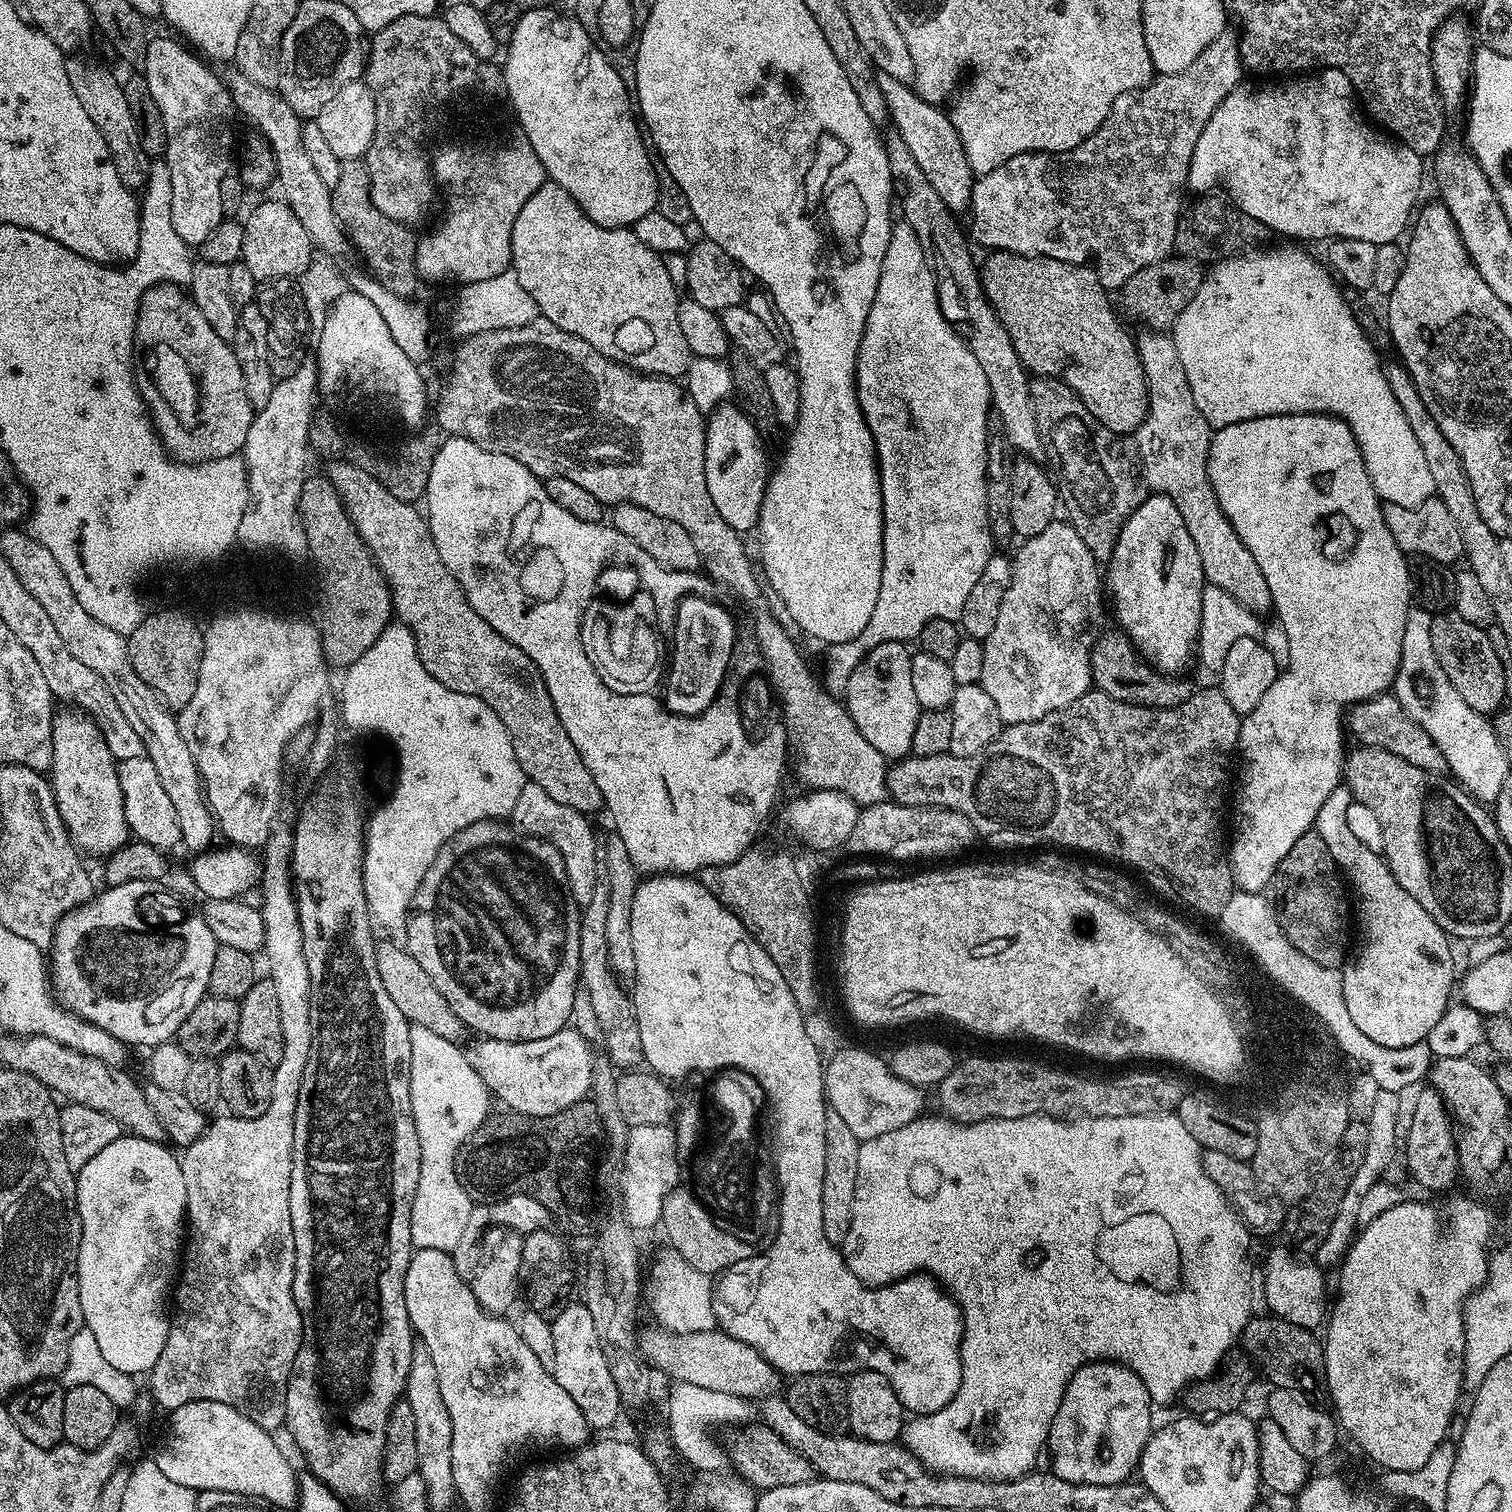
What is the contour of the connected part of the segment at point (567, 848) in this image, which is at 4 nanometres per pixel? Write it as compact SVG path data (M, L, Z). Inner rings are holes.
M525 782L522 794L518 794L518 802L510 817L513 825L520 824L519 831L530 836L539 836L541 840L549 840L564 855L564 875L571 895L587 901L592 889L597 887L596 868L598 872L598 842L588 825L589 817L585 813L574 810L570 806L562 806L562 802L554 802L542 786ZM516 823L516 824L515 824ZM576 895L576 896L575 896Z

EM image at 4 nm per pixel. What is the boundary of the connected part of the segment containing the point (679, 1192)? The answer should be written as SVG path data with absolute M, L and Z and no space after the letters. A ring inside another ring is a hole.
M677 1186L676 1189L664 1199L660 1224L668 1235L671 1251L686 1258L694 1270L709 1274L726 1272L738 1262L749 1260L754 1255L754 1247L748 1240L735 1236L735 1231L721 1226L716 1217L700 1203L699 1196L691 1187ZM720 1227L720 1228L719 1228ZM728 1231L728 1232L727 1232Z

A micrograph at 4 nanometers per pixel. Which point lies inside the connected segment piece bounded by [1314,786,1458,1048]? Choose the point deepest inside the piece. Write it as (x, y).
(1399, 986)

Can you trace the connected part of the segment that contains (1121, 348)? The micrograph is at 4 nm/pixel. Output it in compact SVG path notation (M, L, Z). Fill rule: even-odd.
M999 250L993 251L989 256L992 257L985 264L982 264L980 268L980 284L984 287L984 293L989 302L991 302L992 309L999 314L1002 326L1006 326L1006 330L1010 334L1010 342L1014 342L1014 350L1029 373L1036 378L1059 378L1063 380L1068 387L1080 395L1084 403L1084 409L1100 423L1101 428L1117 434L1125 434L1124 432L1128 432L1128 434L1135 433L1148 413L1146 374L1142 370L1142 362L1136 349L1133 333L1128 333L1120 325L1120 320L1116 317L1116 312L1112 309L1111 302L1108 301L1108 296L1110 296L1109 289L1100 285L1100 279L1095 270L1089 268L1086 264L1071 264L1070 262L1055 260L1049 256L1020 256L1017 252L1001 252Z

